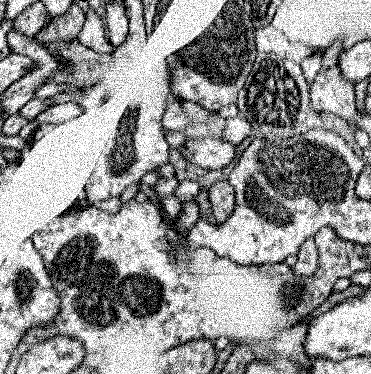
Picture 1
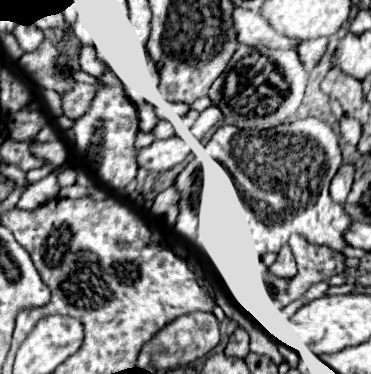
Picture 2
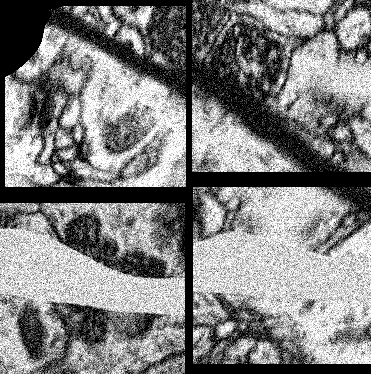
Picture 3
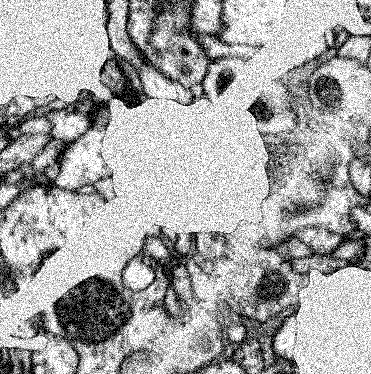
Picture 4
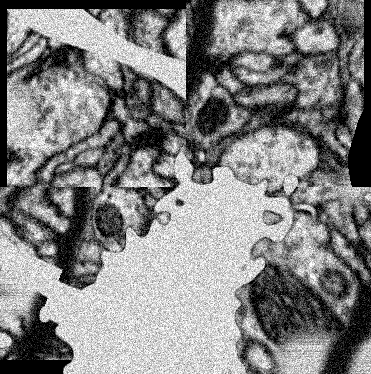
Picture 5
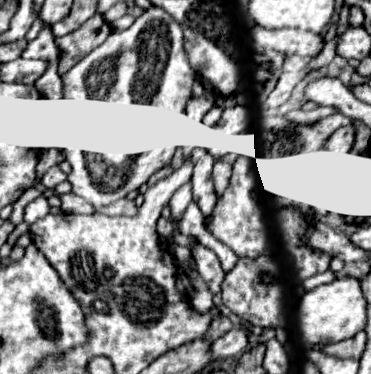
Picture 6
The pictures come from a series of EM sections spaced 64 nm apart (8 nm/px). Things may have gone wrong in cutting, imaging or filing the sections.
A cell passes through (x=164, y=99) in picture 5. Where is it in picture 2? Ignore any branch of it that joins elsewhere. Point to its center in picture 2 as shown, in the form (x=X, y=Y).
(x=75, y=100)

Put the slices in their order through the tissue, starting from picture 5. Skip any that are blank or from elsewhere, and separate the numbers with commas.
5, 4, 2, 1, 3, 6

